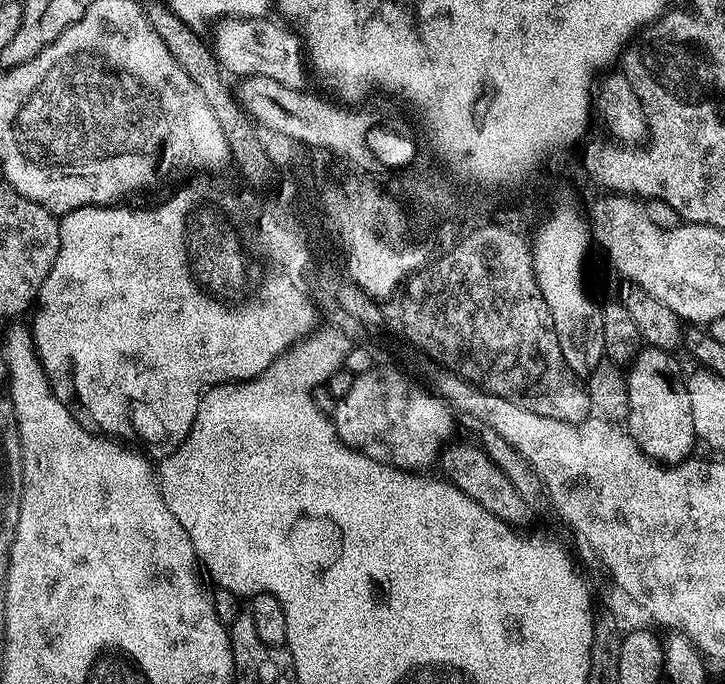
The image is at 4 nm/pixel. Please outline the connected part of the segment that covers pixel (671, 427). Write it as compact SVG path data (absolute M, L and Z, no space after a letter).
M641 347L640 352L627 369L628 393L630 394L630 410L626 421L627 435L638 442L638 446L652 460L665 464L679 464L693 455L692 447L697 447L696 431L694 430L694 414L690 414L690 394L686 372L680 369L677 357L661 348Z

